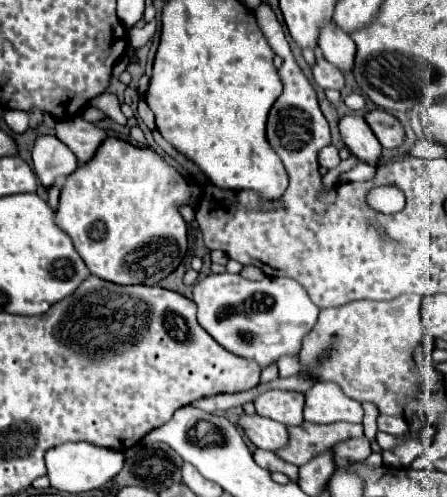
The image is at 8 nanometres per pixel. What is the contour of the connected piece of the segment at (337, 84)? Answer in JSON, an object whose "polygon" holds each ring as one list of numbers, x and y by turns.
{"polygon":[[317,58,313,64,313,76,317,80,317,84,327,90,327,88,335,88,341,90,345,86,343,82,343,74,339,72,337,66,333,66,331,62,327,62,325,58]]}

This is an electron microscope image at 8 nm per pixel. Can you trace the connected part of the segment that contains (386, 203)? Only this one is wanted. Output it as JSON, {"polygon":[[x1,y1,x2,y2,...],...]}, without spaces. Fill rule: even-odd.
{"polygon":[[377,186,367,194,367,206,381,214,395,214,405,206,405,196,397,186]]}

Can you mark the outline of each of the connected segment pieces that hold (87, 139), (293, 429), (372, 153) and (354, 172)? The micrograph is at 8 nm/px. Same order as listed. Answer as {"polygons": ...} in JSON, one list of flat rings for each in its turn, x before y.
{"polygons":[[[79,116,57,122,55,130,57,130,57,138,77,156,79,164,89,162,95,156,101,142,107,138,107,134,101,128,97,128,91,122,85,122]],[[304,421,299,426,289,426,287,432,289,432,287,446,275,450,275,454,285,462,301,466,309,462,313,456,333,448,341,440,363,436,363,424,337,422,317,425]],[[351,114,339,120,339,130,345,146,353,156,365,162,377,162,381,158,381,144,375,140,371,128,367,126,363,116]],[[355,164,349,172,343,172,339,176,339,182,355,182,355,180,369,180,369,176,373,176,373,166,369,164]]]}

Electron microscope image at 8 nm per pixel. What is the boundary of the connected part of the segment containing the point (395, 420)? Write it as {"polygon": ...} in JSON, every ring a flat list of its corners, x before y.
{"polygon":[[379,416,377,426,379,426,381,432,387,432,391,436,404,435,409,429,403,418,395,416]]}

